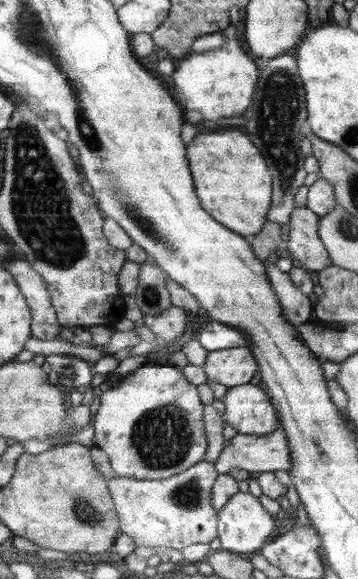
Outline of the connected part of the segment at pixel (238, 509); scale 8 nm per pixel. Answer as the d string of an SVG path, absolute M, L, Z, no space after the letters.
M240 491L235 493L217 514L217 530L221 549L246 557L259 553L266 544L267 537L273 533L273 527L275 527L273 517L262 507L258 497L253 497L250 493Z

